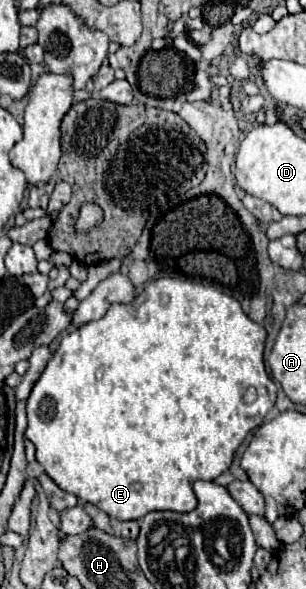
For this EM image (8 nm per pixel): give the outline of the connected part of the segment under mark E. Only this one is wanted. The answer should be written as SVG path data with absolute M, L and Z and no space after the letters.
M163 277L145 285L145 289L127 305L111 305L103 319L91 321L67 333L61 339L61 345L49 359L43 375L35 383L29 399L27 399L27 431L25 437L37 449L37 461L45 467L45 473L67 493L75 495L79 503L99 505L113 519L143 519L151 511L177 511L189 513L197 507L197 497L193 493L193 483L197 479L215 479L225 473L233 461L235 451L243 443L249 431L263 423L267 411L275 405L277 387L269 379L263 365L263 349L265 349L267 331L253 323L241 309L241 304L232 292L222 287L203 285L189 279L173 279Z

